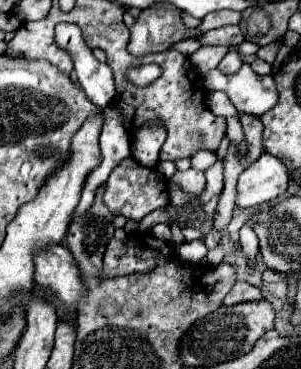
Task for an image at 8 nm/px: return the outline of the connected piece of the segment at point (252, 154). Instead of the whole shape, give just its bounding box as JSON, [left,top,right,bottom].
[240,115,262,163]

